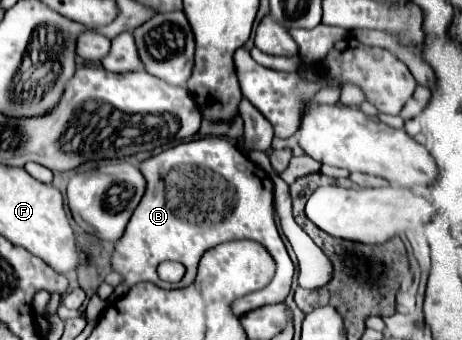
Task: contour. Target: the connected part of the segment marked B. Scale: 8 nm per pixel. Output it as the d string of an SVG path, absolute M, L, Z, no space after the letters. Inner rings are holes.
M204 137L162 151L142 161L138 169L144 173L146 191L126 227L126 233L116 241L114 253L110 257L112 271L120 273L122 277L122 283L114 287L112 299L122 297L132 285L140 281L150 281L162 289L188 287L196 279L200 257L208 249L232 239L258 241L268 249L268 253L272 253L276 261L276 275L272 283L256 293L236 299L232 313L242 317L242 313L264 305L282 303L286 299L294 277L294 265L274 223L274 201L272 195L262 195L264 185L256 173L258 167L248 157L244 157L236 145L222 137ZM208 169L212 169L212 173L232 189L230 195L224 195L222 189L216 189L216 183L208 181ZM162 261L182 263L186 267L182 281L160 281L156 267Z

